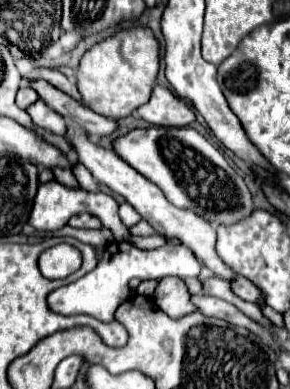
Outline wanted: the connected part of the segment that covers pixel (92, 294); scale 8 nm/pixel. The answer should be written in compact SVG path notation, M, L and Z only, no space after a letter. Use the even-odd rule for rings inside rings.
M127 241L111 243L111 245L107 245L103 259L91 273L87 273L85 277L73 281L69 285L63 285L63 287L51 291L47 297L47 305L51 311L55 311L59 315L91 315L103 323L109 323L111 319L115 319L117 307L129 297L131 279L143 277L141 271L147 271L145 275L149 279L159 279L159 277L169 277L169 275L187 279L187 277L199 277L201 265L195 259L195 255L191 253L191 249L187 249L185 245L141 251Z

